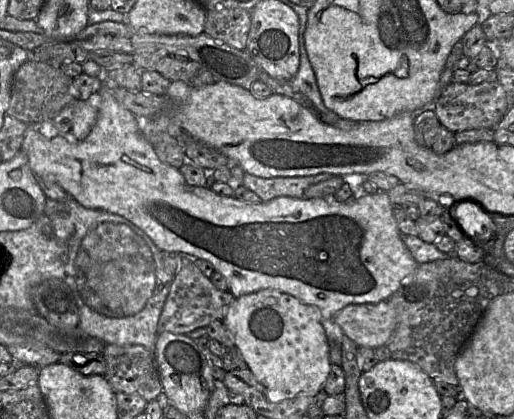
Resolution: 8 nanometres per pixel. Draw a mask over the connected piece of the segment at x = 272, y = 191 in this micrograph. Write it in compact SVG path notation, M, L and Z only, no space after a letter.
M328 173L311 176L261 178L244 174L243 186L256 193L263 202L280 196L305 198L305 189L313 184L334 177Z

